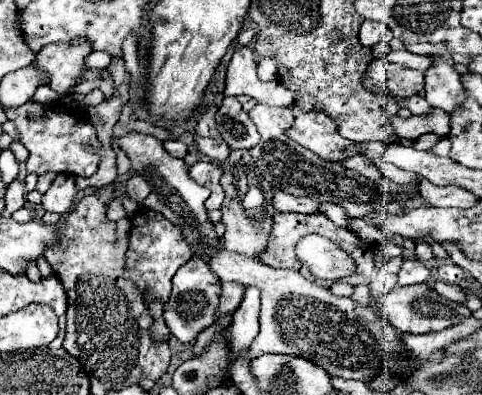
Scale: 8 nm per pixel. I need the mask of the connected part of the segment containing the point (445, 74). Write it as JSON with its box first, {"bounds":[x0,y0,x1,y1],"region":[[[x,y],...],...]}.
{"bounds":[426,61,466,113],"region":[[[434,61],[432,69],[426,73],[426,101],[430,107],[442,109],[444,113],[456,113],[466,101],[466,91],[460,75],[450,63]]]}

